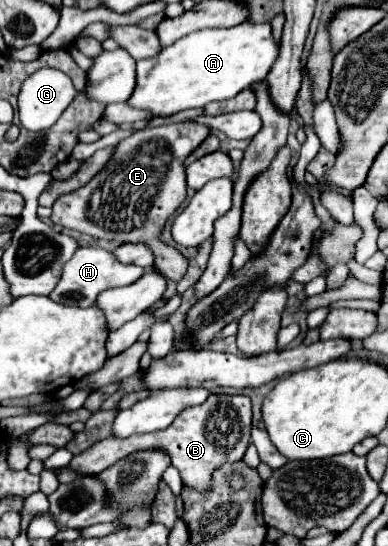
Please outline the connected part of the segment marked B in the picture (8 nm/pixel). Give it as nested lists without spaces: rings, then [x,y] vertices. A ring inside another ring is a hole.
[[[209,395],[205,403],[193,409],[185,409],[185,413],[177,415],[177,421],[169,425],[169,429],[147,433],[147,435],[133,435],[127,439],[107,437],[95,445],[91,445],[87,451],[75,455],[69,463],[71,469],[91,475],[101,473],[103,469],[111,467],[119,459],[137,453],[137,451],[149,451],[149,449],[161,449],[171,457],[171,465],[179,469],[183,485],[207,493],[211,489],[211,477],[213,473],[225,465],[241,461],[247,447],[251,443],[251,401],[243,395]]]

